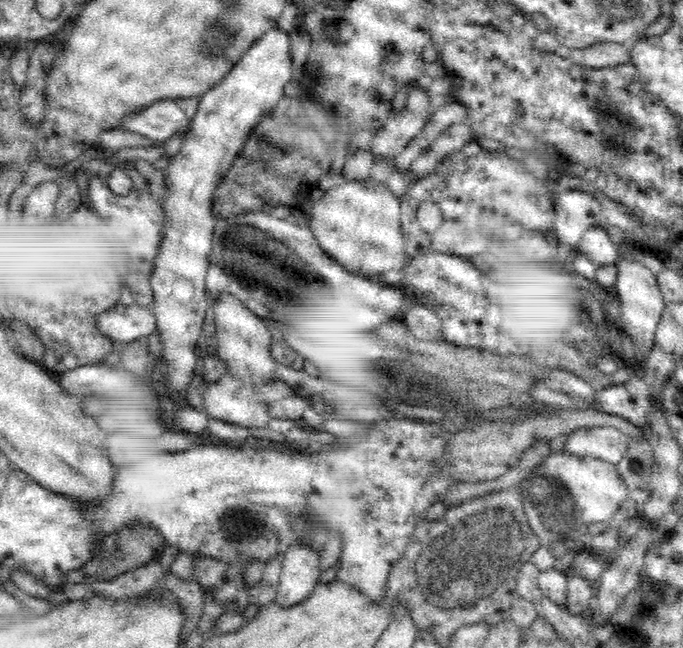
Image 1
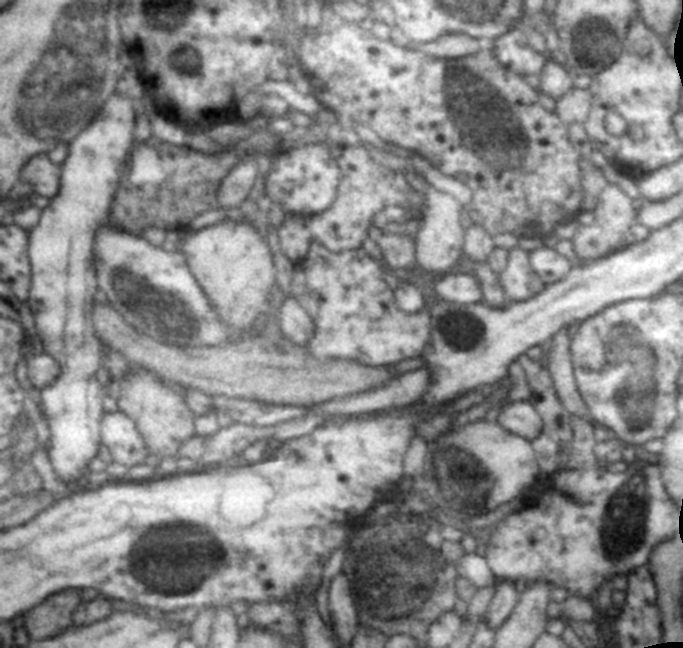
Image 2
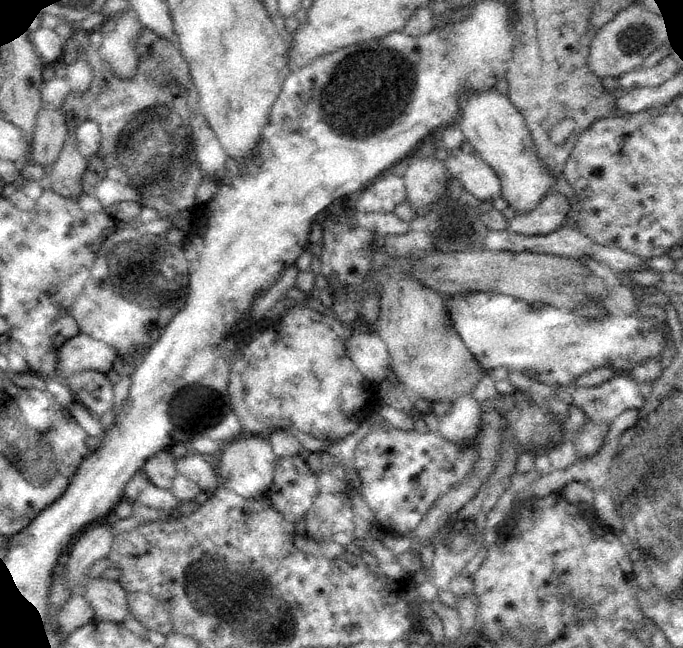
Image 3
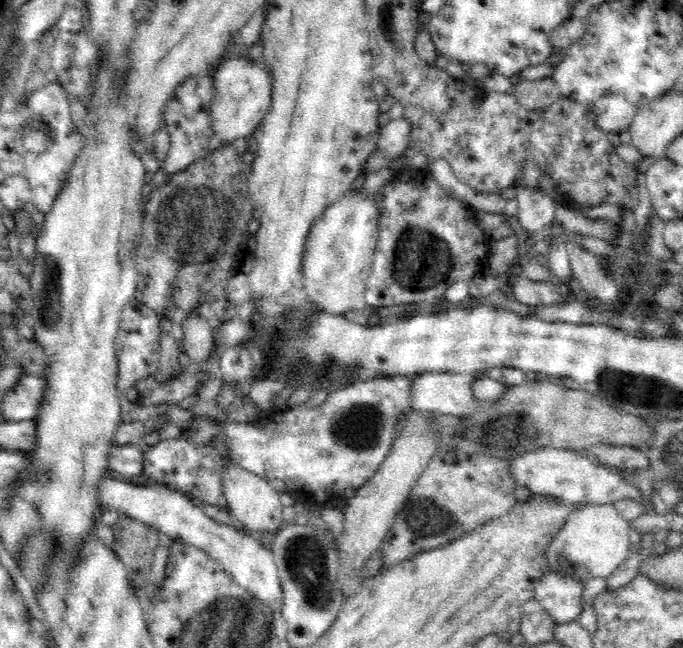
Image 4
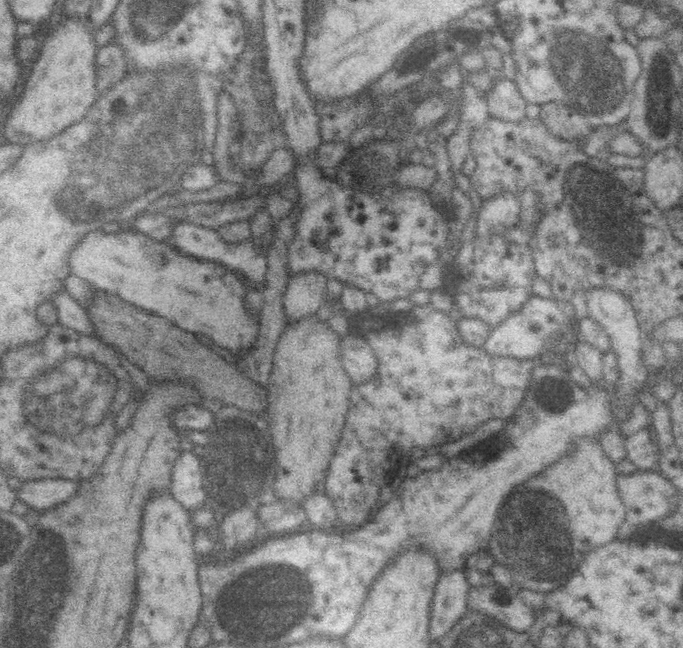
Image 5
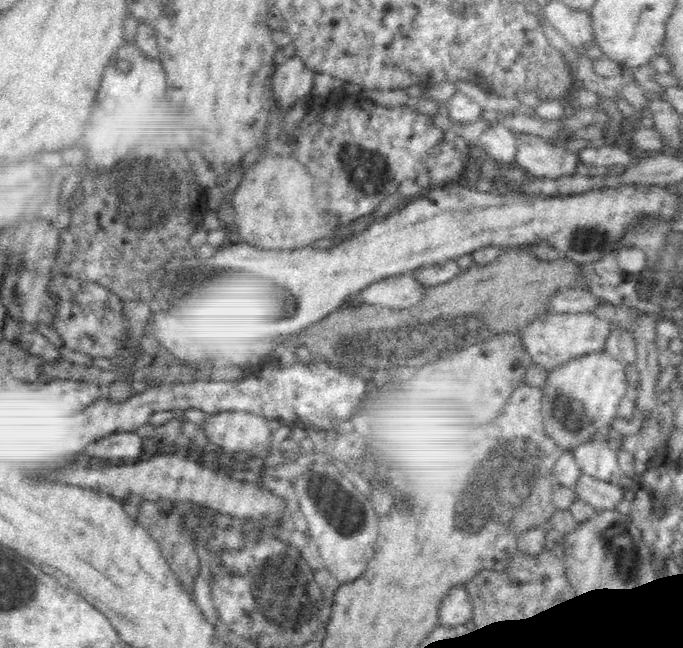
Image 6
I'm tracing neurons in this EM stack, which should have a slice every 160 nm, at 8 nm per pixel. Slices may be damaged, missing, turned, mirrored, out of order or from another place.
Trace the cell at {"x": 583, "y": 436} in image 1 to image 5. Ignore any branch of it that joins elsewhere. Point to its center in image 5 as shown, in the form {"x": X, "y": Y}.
{"x": 648, "y": 497}

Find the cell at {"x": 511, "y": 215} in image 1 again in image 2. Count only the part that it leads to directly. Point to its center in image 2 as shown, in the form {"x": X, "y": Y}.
{"x": 366, "y": 189}

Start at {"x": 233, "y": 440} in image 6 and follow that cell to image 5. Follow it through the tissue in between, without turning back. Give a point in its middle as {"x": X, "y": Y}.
{"x": 187, "y": 486}

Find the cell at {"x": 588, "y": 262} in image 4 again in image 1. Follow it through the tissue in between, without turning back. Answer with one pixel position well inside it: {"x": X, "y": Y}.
{"x": 642, "y": 304}

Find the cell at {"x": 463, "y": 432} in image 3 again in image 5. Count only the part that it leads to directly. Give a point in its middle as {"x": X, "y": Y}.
{"x": 307, "y": 292}

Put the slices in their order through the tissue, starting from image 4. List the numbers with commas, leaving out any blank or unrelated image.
4, 6, 1, 2, 3, 5

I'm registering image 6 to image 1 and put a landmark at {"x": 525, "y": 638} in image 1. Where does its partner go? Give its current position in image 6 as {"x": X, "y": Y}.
{"x": 575, "y": 541}

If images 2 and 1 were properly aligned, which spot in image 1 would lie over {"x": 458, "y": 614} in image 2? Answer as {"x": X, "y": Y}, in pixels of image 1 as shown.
{"x": 520, "y": 621}

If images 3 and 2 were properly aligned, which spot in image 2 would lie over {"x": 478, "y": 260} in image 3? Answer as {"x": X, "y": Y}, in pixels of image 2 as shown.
{"x": 141, "y": 353}

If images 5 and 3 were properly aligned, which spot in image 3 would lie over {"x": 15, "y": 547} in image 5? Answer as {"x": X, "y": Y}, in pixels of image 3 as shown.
{"x": 617, "y": 43}

